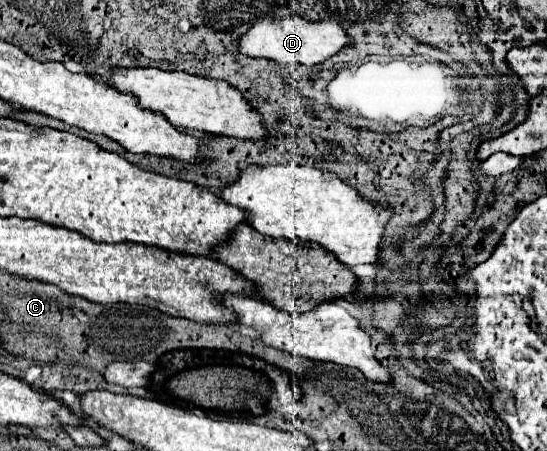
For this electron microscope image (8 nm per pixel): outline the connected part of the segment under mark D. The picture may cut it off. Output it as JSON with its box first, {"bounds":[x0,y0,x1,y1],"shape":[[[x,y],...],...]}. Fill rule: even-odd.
{"bounds":[238,16,352,66],"shape":[[[286,16],[282,20],[272,20],[272,24],[254,24],[246,34],[242,34],[238,52],[248,58],[266,58],[278,66],[302,64],[316,66],[326,58],[338,54],[352,44],[346,30],[334,20],[308,20],[302,16]]]}

